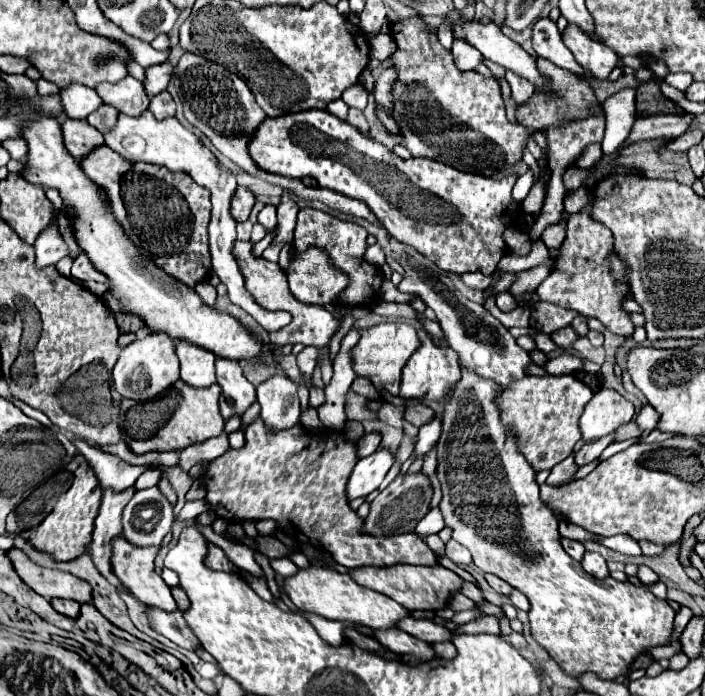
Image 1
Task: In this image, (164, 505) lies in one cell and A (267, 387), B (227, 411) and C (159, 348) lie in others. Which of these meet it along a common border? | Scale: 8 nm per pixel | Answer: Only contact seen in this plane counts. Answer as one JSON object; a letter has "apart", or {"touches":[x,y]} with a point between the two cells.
{"A":"apart","B":"apart","C":"apart"}

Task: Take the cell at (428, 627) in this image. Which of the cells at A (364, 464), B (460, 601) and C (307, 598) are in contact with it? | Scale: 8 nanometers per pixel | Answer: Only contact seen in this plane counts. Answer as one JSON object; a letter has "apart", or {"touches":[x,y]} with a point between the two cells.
{"A":"apart","B":"apart","C":{"touches":[399,620]}}

